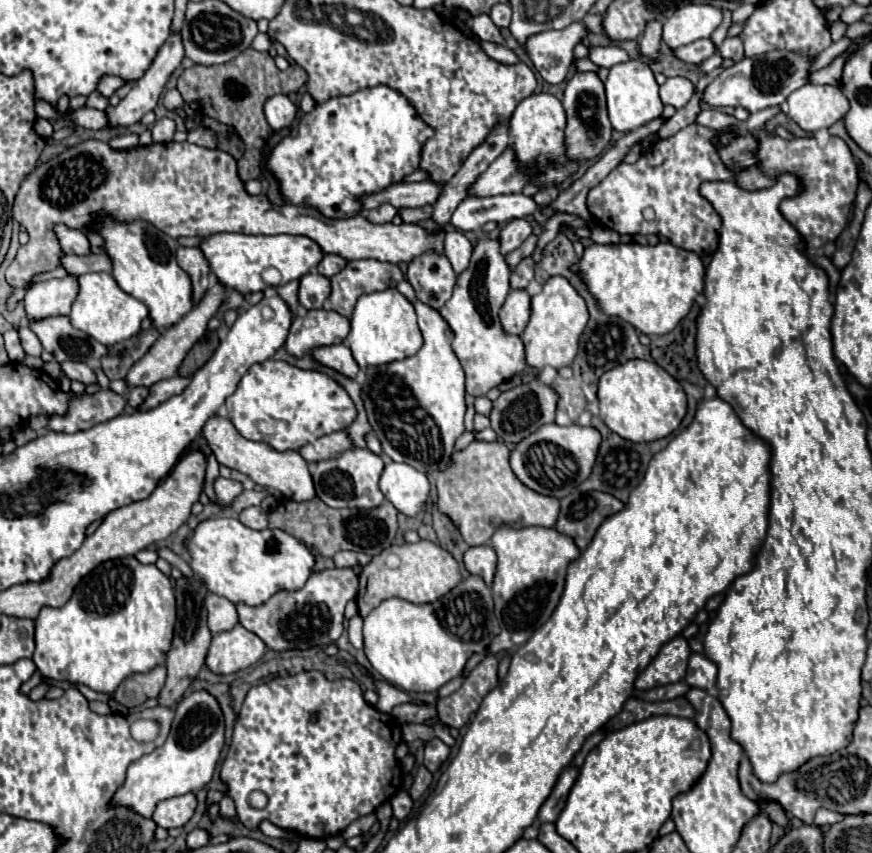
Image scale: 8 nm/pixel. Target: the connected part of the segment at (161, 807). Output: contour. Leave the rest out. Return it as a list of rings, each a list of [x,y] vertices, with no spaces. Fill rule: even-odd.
[[[184,794],[178,798],[170,798],[166,802],[160,802],[154,810],[152,820],[166,830],[182,828],[192,818],[194,810],[196,810],[196,796]]]

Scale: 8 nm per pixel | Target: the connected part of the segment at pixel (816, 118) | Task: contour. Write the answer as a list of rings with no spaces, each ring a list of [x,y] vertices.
[[[806,84],[788,96],[788,116],[806,132],[830,128],[848,112],[848,100],[838,86]]]

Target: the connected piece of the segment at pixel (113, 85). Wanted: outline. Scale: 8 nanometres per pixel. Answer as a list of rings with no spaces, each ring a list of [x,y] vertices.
[[[102,76],[100,82],[98,82],[98,90],[100,90],[100,94],[110,98],[114,94],[114,90],[120,88],[122,84],[124,84],[124,80],[118,78],[118,76]]]

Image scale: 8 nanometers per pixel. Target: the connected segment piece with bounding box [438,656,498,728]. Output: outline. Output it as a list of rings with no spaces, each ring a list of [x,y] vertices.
[[[486,656],[454,694],[438,702],[440,722],[452,728],[462,728],[494,686],[498,686],[498,658]]]

